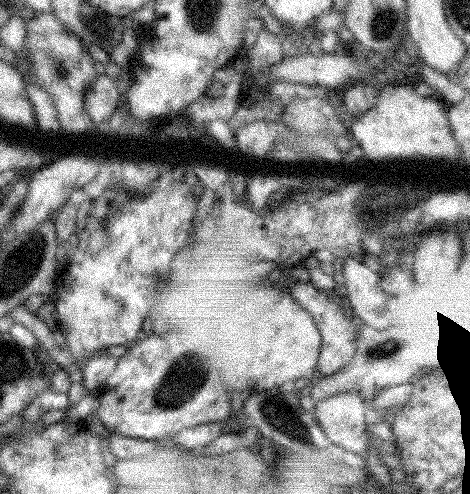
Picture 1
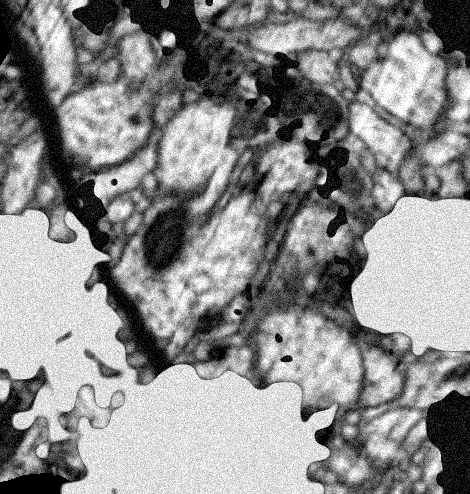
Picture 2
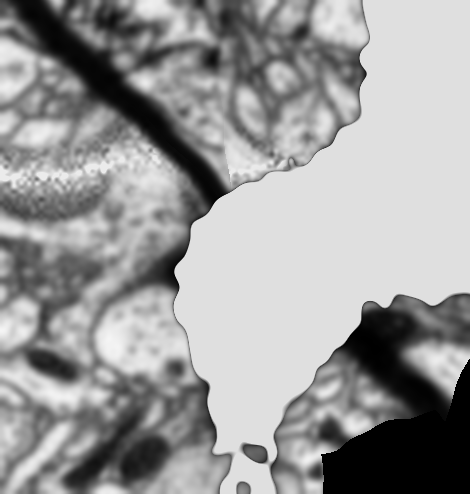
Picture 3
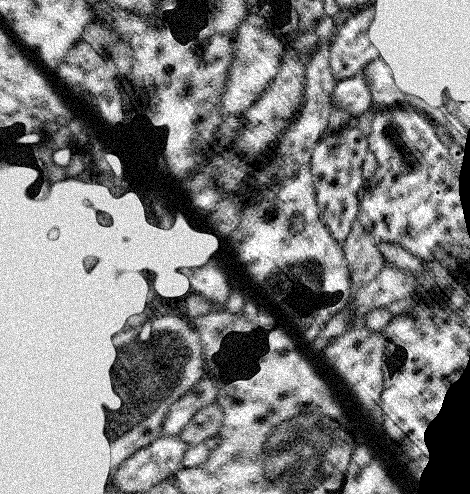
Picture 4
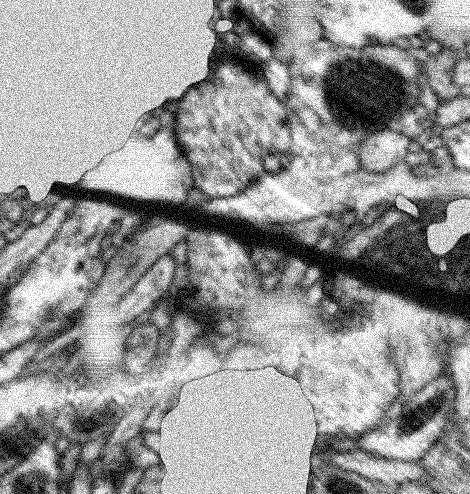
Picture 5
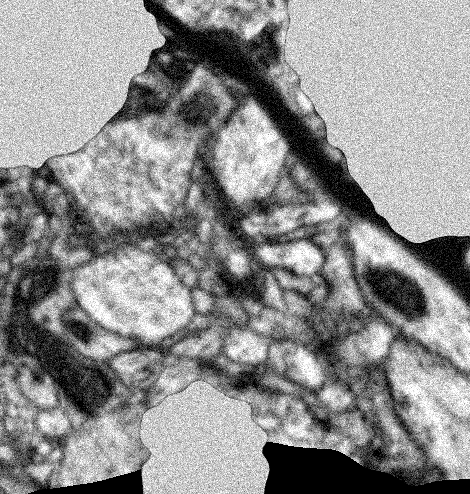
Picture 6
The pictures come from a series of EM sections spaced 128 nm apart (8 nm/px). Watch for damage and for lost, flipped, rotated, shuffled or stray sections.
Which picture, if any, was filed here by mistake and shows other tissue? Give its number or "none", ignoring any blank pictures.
4

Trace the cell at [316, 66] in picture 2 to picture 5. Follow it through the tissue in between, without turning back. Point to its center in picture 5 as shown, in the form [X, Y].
[383, 151]

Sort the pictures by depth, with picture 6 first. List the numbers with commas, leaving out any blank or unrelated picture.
6, 5, 3, 1, 2

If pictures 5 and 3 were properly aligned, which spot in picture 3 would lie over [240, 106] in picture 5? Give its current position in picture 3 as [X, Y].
[180, 76]

